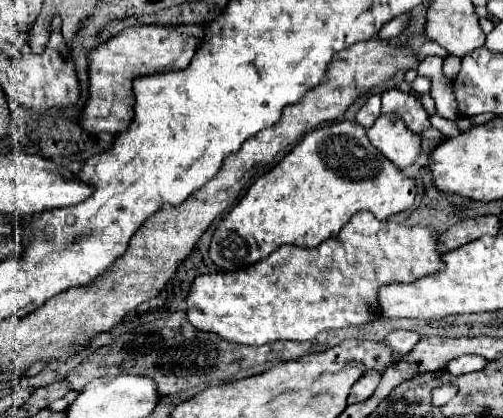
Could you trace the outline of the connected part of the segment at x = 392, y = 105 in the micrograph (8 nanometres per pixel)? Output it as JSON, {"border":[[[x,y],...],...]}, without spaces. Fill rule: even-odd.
{"border":[[[385,90],[385,96],[381,96],[381,114],[395,114],[403,120],[403,124],[413,132],[421,134],[425,128],[429,128],[429,114],[423,110],[421,102],[413,94],[405,94],[401,90]]]}

